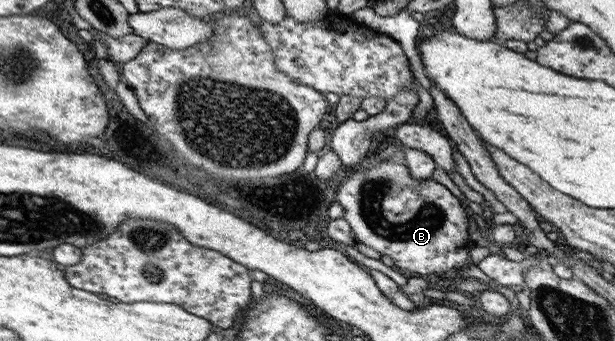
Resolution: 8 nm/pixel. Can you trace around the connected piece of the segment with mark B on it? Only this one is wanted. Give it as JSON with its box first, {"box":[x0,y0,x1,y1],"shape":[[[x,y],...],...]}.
{"box":[334,159,473,277],"shape":[[[380,159],[370,167],[348,173],[337,188],[334,202],[342,206],[342,218],[348,222],[356,241],[375,249],[381,256],[390,257],[400,269],[425,277],[428,273],[441,275],[454,270],[460,273],[472,264],[469,250],[473,244],[468,238],[468,214],[445,186],[432,177],[424,181],[412,179],[406,165]]]}

